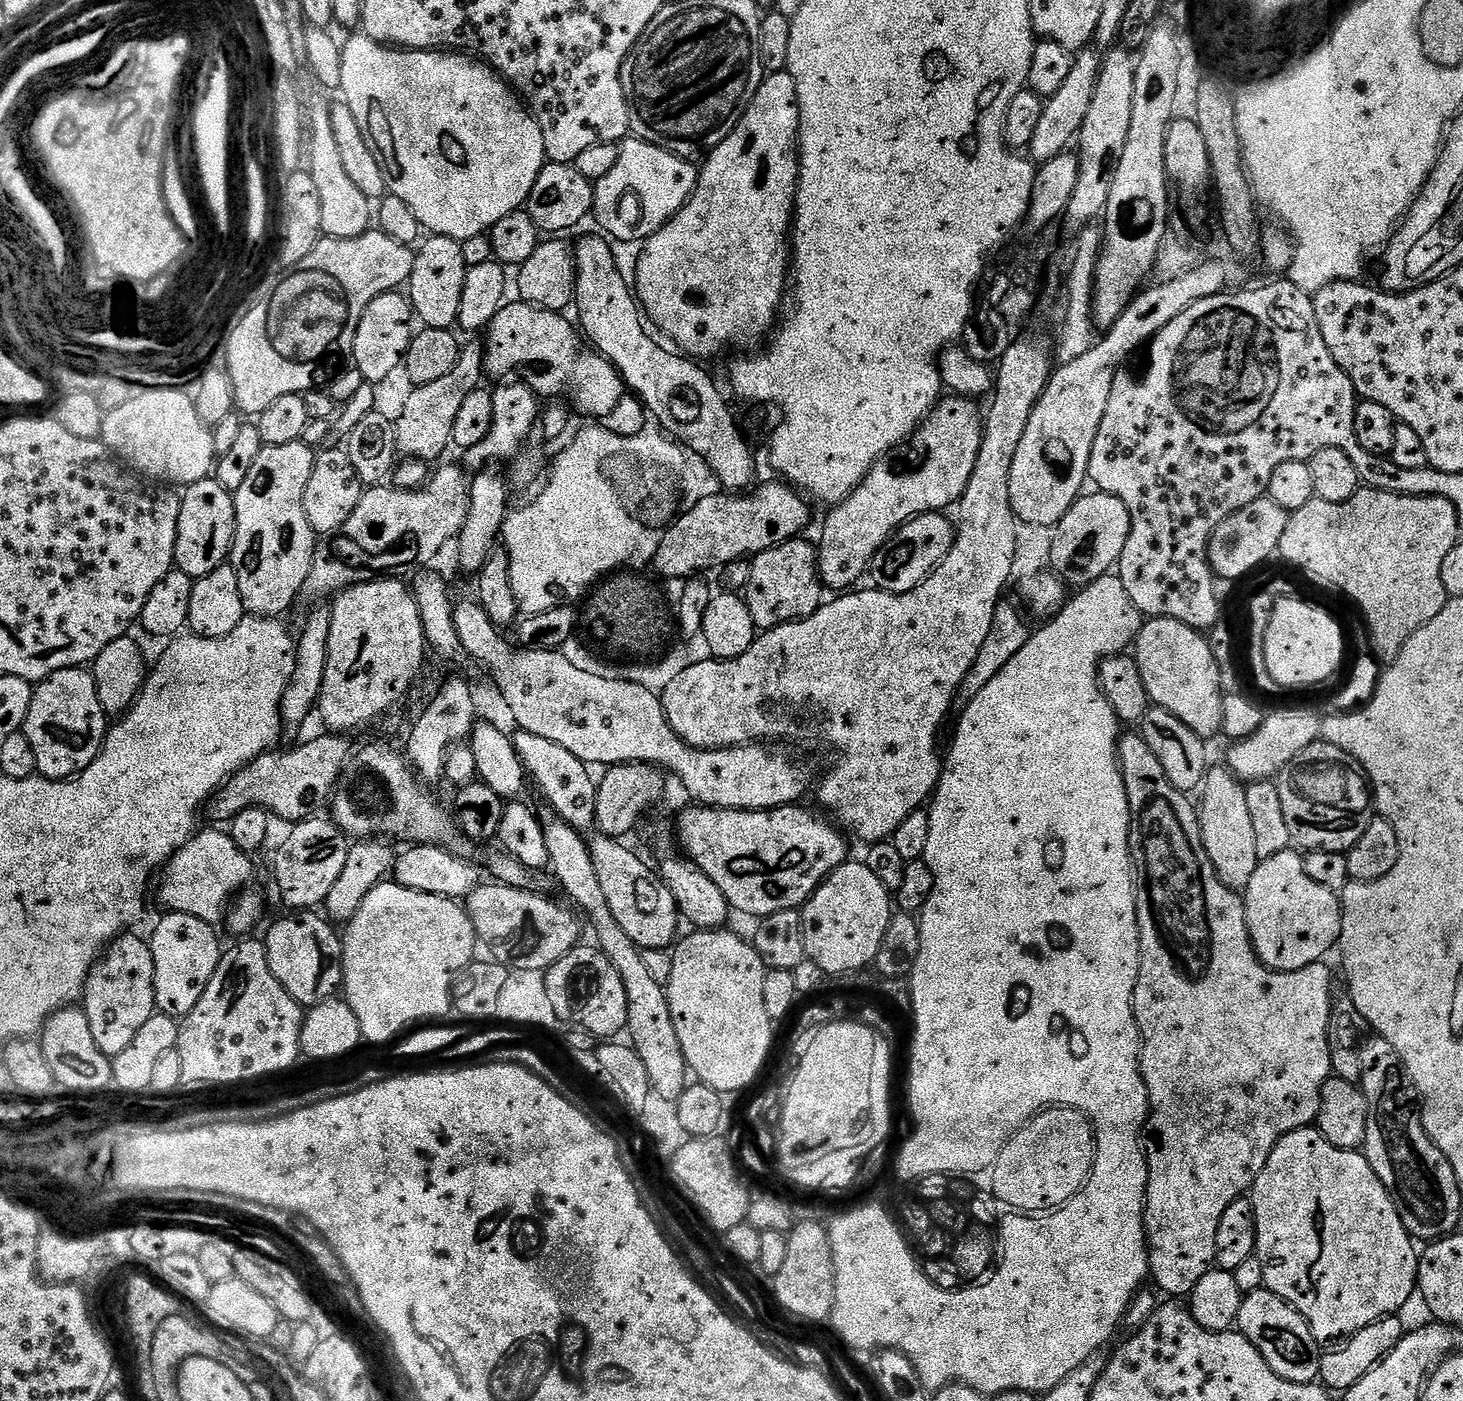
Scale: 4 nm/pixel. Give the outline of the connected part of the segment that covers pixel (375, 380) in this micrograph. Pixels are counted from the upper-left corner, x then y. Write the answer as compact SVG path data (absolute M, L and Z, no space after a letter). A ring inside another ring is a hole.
M403 291L378 294L362 314L358 330L354 334L354 346L350 357L354 368L361 372L365 385L384 384L395 372L401 371L404 356L414 335L412 302Z

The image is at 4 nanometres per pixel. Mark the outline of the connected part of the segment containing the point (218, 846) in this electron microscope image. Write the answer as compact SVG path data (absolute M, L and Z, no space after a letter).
M201 829L165 867L160 900L167 911L193 914L207 924L221 925L232 897L243 891L254 876L252 860L253 857L241 850L227 831Z

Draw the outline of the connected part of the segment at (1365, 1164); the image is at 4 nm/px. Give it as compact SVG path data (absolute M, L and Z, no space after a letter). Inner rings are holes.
M1309 1126L1299 1128L1290 1134L1280 1137L1280 1141L1274 1146L1270 1158L1266 1158L1266 1166L1262 1166L1262 1174L1254 1182L1250 1193L1250 1199L1254 1206L1254 1218L1256 1219L1256 1256L1262 1262L1262 1274L1264 1275L1264 1287L1269 1288L1278 1298L1282 1298L1310 1326L1314 1338L1320 1343L1321 1349L1331 1350L1344 1343L1358 1330L1366 1330L1370 1322L1378 1322L1387 1316L1395 1316L1408 1304L1411 1296L1415 1297L1418 1292L1416 1275L1420 1258L1418 1255L1417 1245L1414 1243L1411 1234L1406 1230L1398 1210L1394 1206L1394 1198L1382 1186L1382 1178L1374 1174L1374 1166L1364 1156L1363 1151L1353 1150L1351 1148L1339 1148L1330 1142L1321 1134L1319 1128Z

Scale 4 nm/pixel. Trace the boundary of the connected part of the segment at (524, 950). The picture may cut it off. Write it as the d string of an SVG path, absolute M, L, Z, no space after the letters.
M481 882L475 890L466 897L466 911L476 931L476 939L493 952L495 963L505 968L518 970L532 970L545 973L562 959L567 952L572 951L581 943L580 920L571 912L571 907L563 908L556 900L547 900L539 896L536 890L515 888L509 884L499 882Z

